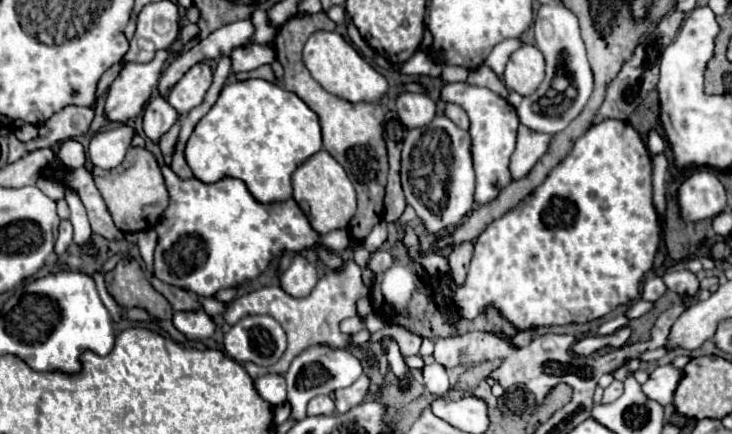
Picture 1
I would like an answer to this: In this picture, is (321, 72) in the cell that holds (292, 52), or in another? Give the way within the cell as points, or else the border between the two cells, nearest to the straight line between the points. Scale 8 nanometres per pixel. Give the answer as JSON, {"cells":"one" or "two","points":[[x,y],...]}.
{"cells":"two","points":[[336,31],[314,32],[308,38],[303,49],[303,61],[306,68],[310,71],[312,78],[330,94],[335,94],[353,103],[378,102]]}

